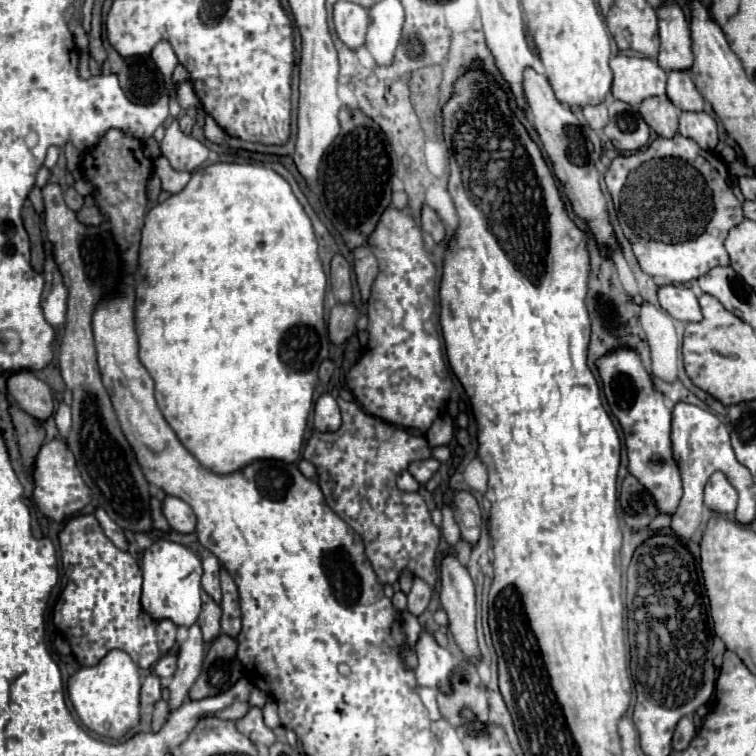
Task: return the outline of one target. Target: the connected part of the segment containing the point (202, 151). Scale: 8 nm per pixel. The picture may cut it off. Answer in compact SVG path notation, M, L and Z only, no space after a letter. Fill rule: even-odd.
M174 118L174 122L166 128L166 136L160 142L160 148L174 170L194 172L208 158L208 148L196 138L184 134L178 126L178 118Z

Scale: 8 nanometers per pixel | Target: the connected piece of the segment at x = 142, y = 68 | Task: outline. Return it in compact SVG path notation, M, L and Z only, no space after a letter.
M108 54L108 68L120 78L120 86L136 104L152 104L160 96L160 76L148 56L122 58Z

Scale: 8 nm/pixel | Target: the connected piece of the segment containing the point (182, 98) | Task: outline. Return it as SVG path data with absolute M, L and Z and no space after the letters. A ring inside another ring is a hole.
M188 80L178 82L174 92L176 92L176 100L182 102L182 108L200 108L202 106L200 98L196 96L196 92L194 92L194 88L192 88L192 84Z

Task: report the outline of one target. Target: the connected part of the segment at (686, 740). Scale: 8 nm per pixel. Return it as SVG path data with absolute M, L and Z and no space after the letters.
M682 718L674 730L674 750L686 750L694 738L694 724L690 718Z

